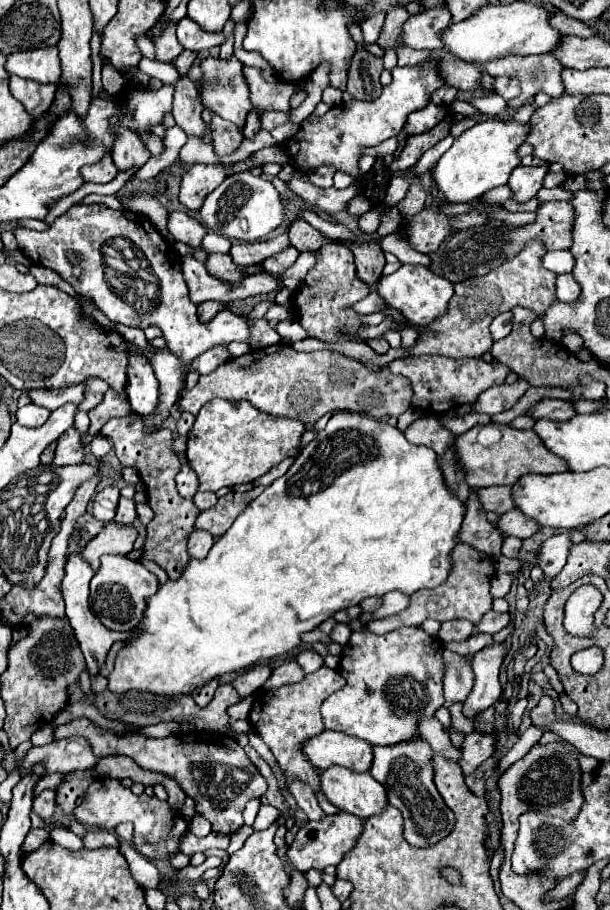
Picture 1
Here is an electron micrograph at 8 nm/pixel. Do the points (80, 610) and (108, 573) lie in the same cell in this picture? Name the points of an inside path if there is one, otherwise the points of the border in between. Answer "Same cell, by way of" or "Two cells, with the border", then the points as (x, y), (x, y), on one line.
Two cells, with the border (96, 571), (90, 583), (91, 610), (97, 615), (103, 626), (109, 630), (127, 633), (131, 633), (134, 630)

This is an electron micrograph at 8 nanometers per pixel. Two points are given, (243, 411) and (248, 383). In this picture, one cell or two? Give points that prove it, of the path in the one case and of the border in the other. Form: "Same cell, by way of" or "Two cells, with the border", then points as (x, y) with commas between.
Two cells, with the border (196, 416), (207, 402), (215, 398), (226, 398), (232, 401), (248, 400), (259, 410), (267, 414), (296, 418), (305, 424)

